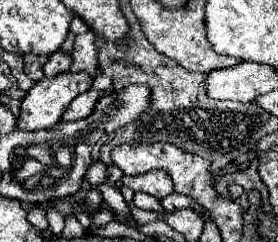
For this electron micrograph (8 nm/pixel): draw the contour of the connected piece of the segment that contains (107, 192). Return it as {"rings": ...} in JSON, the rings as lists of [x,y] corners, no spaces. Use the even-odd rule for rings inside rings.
{"rings":[[[103,183],[94,187],[102,193],[103,200],[117,212],[117,215],[122,220],[129,216],[129,208],[123,199],[120,189],[115,184]]]}

